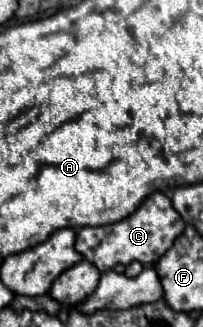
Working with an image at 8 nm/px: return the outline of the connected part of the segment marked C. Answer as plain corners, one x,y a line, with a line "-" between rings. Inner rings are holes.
153,192
131,216
113,224
113,234
111,226
79,228
75,250
91,260
99,268
99,272
107,272
115,264
129,264
133,260
141,264
155,264
173,246
175,238
183,234
185,226
187,222
173,208
171,198
163,192

